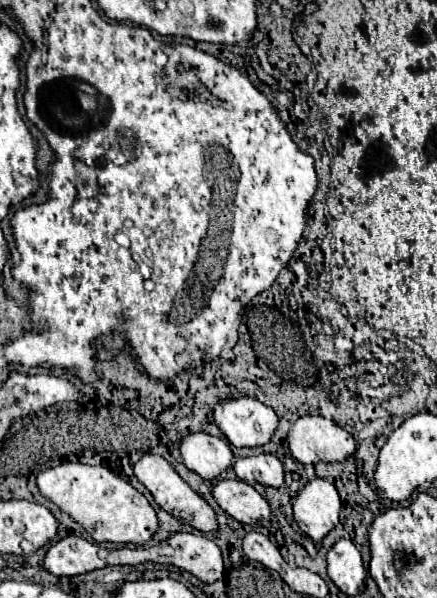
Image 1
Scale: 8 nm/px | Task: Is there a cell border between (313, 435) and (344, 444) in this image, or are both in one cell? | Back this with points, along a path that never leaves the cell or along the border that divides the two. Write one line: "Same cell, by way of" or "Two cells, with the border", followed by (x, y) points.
Same cell, by way of (328, 440)

